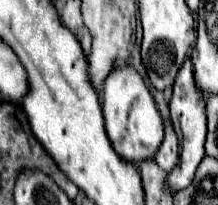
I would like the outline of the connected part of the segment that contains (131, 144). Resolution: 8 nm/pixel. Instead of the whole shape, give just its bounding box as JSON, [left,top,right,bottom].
[103,66,163,164]

